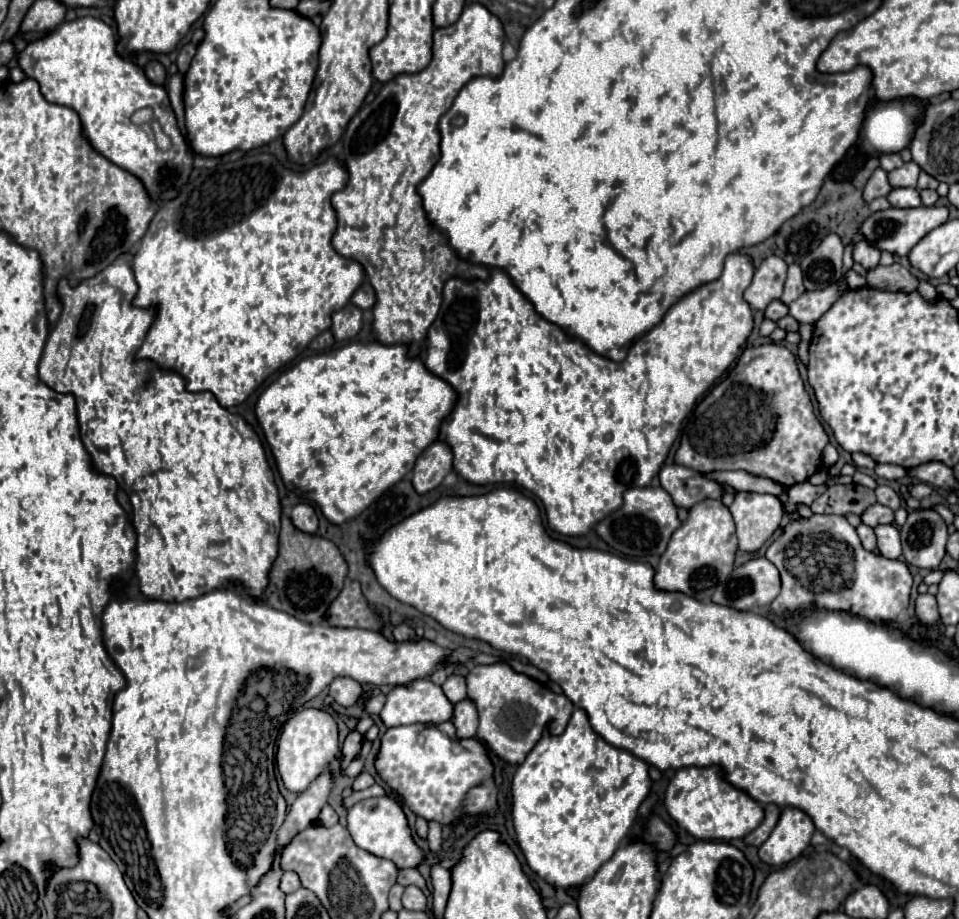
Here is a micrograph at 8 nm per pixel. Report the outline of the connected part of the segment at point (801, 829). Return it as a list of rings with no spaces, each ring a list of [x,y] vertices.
[[[785,807],[777,827],[769,835],[769,839],[761,845],[759,857],[775,867],[787,865],[795,857],[803,853],[809,845],[815,825],[807,813],[795,807]]]

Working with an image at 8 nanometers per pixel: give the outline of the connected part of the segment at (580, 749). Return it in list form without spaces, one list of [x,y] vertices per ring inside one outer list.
[[[575,707],[565,731],[551,735],[543,731],[541,741],[531,749],[527,759],[517,767],[511,795],[513,795],[513,825],[519,847],[529,867],[553,887],[577,887],[591,879],[599,867],[613,857],[629,827],[637,819],[639,805],[651,791],[649,765],[597,735],[581,707]]]

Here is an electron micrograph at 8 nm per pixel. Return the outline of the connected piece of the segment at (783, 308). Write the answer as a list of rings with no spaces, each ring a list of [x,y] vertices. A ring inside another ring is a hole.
[[[773,301],[767,309],[765,309],[765,319],[771,319],[771,321],[779,321],[781,317],[787,315],[787,305],[781,303],[781,301]]]

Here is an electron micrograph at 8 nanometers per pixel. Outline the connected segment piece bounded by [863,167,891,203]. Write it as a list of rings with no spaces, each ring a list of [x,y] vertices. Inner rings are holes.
[[[879,167],[879,169],[875,169],[875,173],[871,175],[871,179],[867,181],[865,191],[863,191],[863,199],[865,199],[867,203],[871,203],[873,199],[887,195],[889,191],[891,191],[891,185],[889,185],[889,181],[887,181],[887,173]]]

